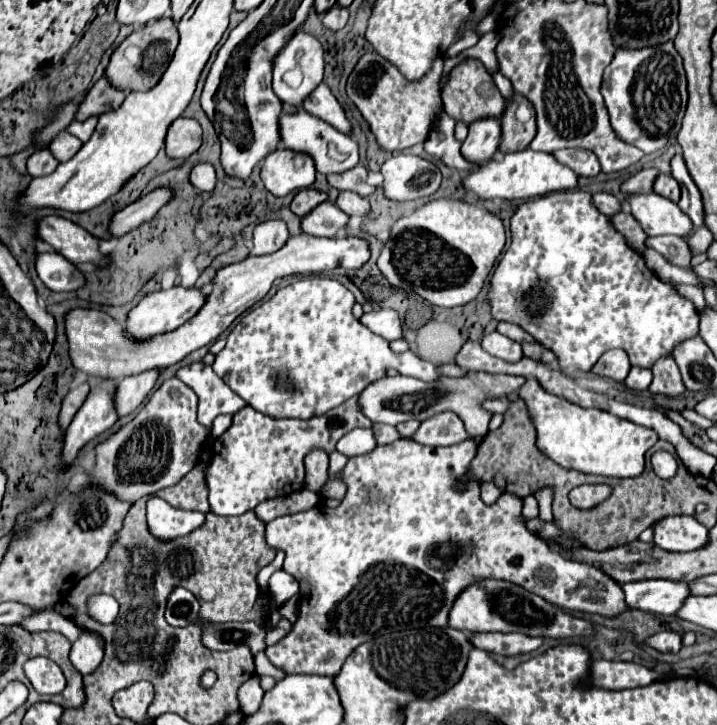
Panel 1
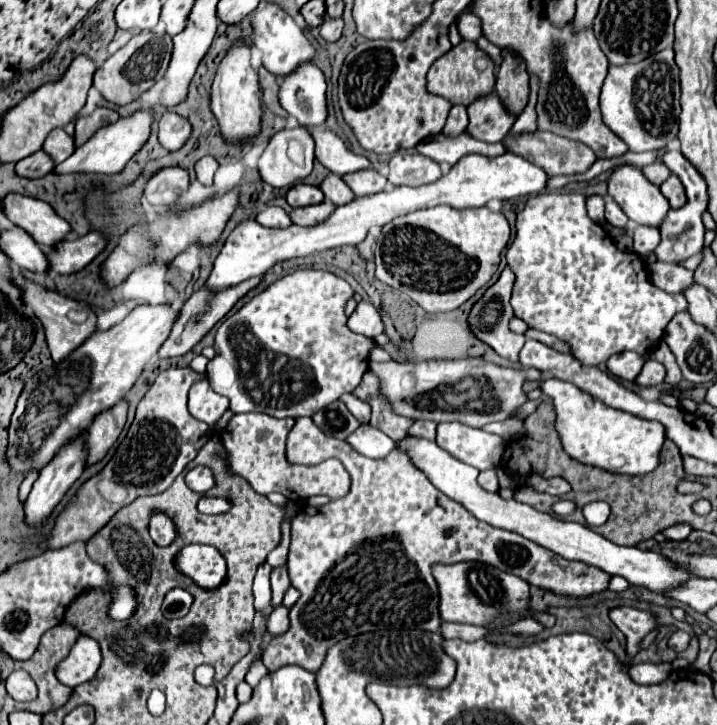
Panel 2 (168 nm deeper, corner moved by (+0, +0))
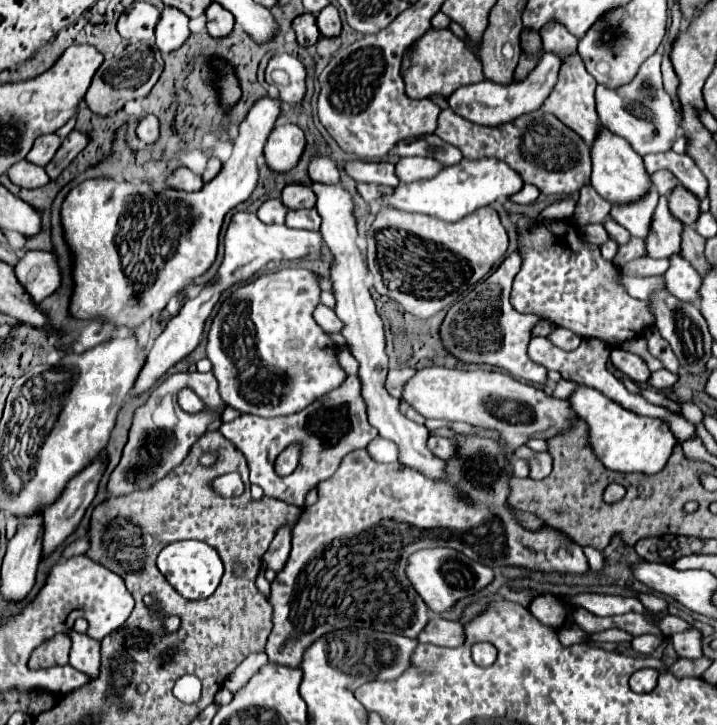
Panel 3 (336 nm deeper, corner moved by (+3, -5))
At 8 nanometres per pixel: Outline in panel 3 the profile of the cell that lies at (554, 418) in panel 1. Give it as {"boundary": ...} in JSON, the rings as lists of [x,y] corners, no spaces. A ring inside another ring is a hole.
{"boundary":[[[579,386],[567,400],[571,404],[571,410],[587,422],[589,446],[605,468],[615,472],[657,474],[665,466],[677,440],[673,438],[669,426],[663,420],[633,414],[617,402],[603,396],[599,390],[587,386]]]}

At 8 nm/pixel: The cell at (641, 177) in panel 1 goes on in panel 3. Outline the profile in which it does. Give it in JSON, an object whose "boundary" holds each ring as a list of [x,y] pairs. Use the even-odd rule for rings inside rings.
{"boundary":[[[665,170],[651,174],[651,182],[653,182],[655,190],[659,192],[659,196],[667,196],[677,186],[677,178],[671,172],[665,172]]]}

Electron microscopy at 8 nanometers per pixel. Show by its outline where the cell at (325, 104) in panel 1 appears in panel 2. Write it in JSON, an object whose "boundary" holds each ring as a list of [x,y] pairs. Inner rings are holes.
{"boundary":[[[302,63],[292,75],[280,81],[280,105],[288,111],[288,115],[296,117],[296,121],[308,129],[318,129],[326,119],[326,81],[324,73],[314,63]]]}

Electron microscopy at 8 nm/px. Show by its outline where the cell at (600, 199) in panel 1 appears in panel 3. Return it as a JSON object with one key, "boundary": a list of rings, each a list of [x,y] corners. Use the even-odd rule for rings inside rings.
{"boundary":[[[607,218],[607,220],[603,222],[603,226],[605,226],[607,234],[609,234],[617,244],[627,244],[627,242],[629,242],[631,234],[629,234],[621,224],[617,224],[613,218]]]}

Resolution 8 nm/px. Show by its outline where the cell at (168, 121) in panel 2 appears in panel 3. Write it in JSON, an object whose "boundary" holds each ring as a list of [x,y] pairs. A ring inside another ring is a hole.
{"boundary":[[[145,116],[139,126],[137,126],[137,136],[141,142],[145,144],[155,144],[159,140],[159,132],[161,132],[161,126],[159,126],[159,120],[155,116]]]}

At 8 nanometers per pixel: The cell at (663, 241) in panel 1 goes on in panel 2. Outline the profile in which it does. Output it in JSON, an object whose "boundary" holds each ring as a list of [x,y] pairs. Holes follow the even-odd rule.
{"boundary":[[[634,227],[634,251],[638,255],[648,255],[660,243],[660,231],[652,227]]]}

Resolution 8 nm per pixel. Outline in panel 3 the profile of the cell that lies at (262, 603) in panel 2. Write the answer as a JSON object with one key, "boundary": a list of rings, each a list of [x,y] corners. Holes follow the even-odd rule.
{"boundary":[[[255,652],[251,656],[247,656],[237,668],[235,672],[229,676],[229,680],[225,680],[225,688],[229,688],[231,692],[237,692],[239,688],[243,688],[263,666],[267,664],[267,656],[265,652]]]}

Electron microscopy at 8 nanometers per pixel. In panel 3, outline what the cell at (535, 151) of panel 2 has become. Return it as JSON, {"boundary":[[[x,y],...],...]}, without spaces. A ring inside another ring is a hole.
{"boundary":[[[447,108],[439,114],[439,126],[435,134],[445,142],[455,144],[469,160],[495,156],[507,162],[527,184],[537,186],[541,194],[571,194],[589,184],[591,148],[575,132],[565,128],[555,116],[543,114],[539,110],[519,116],[513,120],[513,124],[485,128],[457,116]]]}

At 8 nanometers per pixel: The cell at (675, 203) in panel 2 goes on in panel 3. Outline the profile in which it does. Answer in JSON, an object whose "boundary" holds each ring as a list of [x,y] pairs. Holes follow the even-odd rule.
{"boundary":[[[677,184],[677,188],[673,188],[673,192],[669,194],[669,210],[677,220],[693,226],[699,216],[699,200],[681,184]]]}

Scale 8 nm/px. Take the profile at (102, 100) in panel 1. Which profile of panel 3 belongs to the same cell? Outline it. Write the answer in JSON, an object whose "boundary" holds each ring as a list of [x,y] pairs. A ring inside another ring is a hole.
{"boundary":[[[73,130],[61,144],[61,148],[57,150],[57,156],[45,166],[45,172],[49,174],[51,180],[55,180],[73,160],[75,156],[85,150],[85,146],[89,144],[89,134],[87,132],[79,132],[79,130]]]}

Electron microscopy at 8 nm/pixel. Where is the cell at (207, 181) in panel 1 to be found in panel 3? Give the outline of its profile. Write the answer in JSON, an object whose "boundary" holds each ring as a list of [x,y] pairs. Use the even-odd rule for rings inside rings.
{"boundary":[[[209,158],[209,162],[207,162],[207,168],[205,168],[205,172],[201,174],[203,182],[209,182],[209,180],[213,180],[213,178],[219,174],[219,170],[221,170],[221,162],[219,162],[219,158]]]}

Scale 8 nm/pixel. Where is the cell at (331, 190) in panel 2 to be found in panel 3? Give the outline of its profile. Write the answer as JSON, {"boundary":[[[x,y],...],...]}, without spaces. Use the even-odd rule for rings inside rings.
{"boundary":[[[313,156],[313,162],[309,164],[309,178],[319,184],[339,184],[339,168],[335,160],[327,156]]]}

